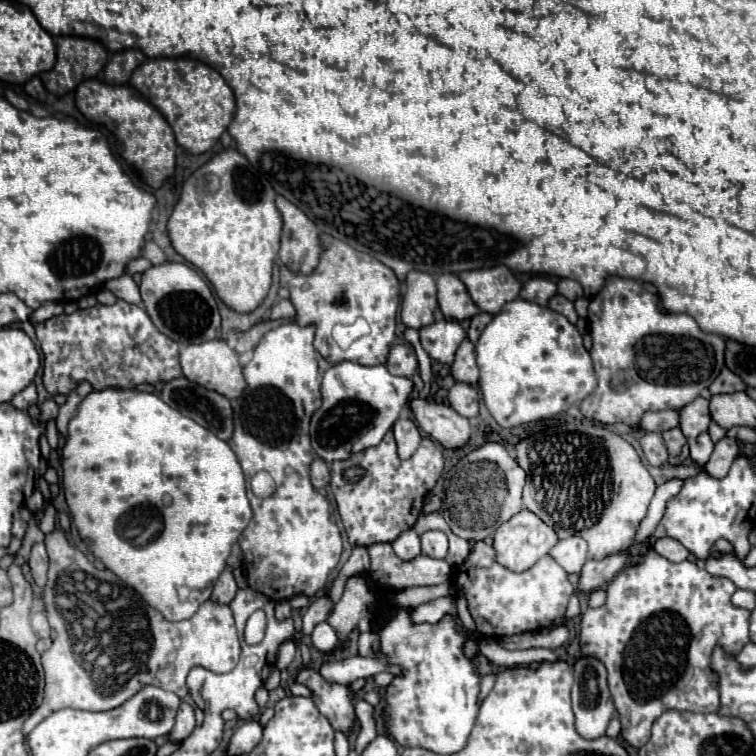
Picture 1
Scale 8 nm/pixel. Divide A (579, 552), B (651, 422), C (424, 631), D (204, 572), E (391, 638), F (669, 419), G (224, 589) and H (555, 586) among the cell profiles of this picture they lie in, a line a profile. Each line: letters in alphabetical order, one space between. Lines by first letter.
A
B F
C E
D
G
H

